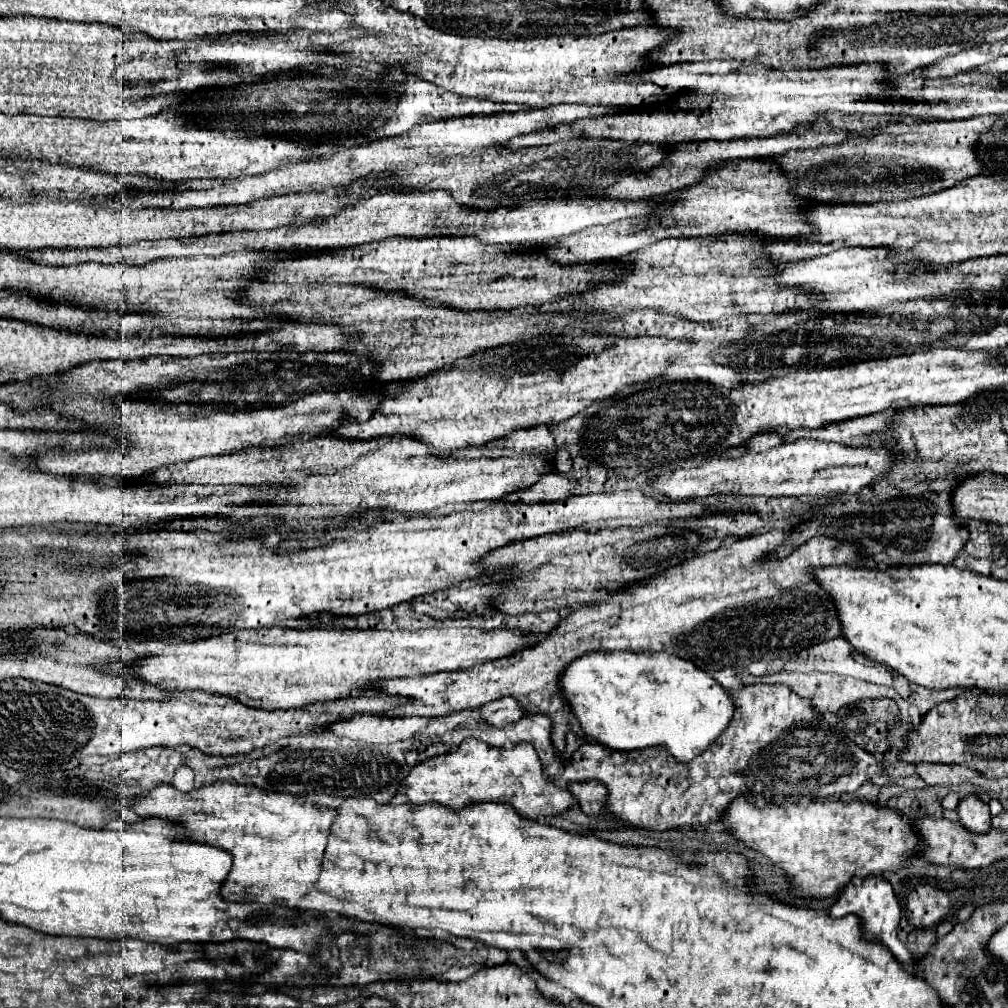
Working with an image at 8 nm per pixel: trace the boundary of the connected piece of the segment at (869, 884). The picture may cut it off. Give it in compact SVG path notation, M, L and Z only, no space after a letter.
M857 876L851 878L851 882L843 888L843 892L839 894L837 902L831 906L829 910L831 918L843 918L847 914L859 914L863 918L863 930L873 936L873 938L879 938L893 954L895 958L901 962L901 964L907 964L911 970L915 970L915 964L919 958L915 958L911 954L911 950L899 942L897 938L897 926L899 926L899 920L901 920L901 906L895 898L895 892L893 892L893 886L881 878L881 876L867 876L867 878L857 878Z

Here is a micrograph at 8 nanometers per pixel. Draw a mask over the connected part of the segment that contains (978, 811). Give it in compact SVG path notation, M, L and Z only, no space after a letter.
M965 796L959 806L959 822L975 834L985 834L991 828L991 814L989 806L979 796Z

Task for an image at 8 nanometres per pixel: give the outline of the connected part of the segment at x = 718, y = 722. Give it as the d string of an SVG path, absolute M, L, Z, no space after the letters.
M595 652L571 662L561 678L565 700L579 718L585 734L611 750L641 750L665 746L679 762L691 762L703 754L727 728L735 714L731 694L707 672L673 654L635 654L635 652Z

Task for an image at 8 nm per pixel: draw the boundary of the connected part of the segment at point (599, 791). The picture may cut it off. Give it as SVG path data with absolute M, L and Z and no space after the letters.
M583 782L583 784L569 784L571 794L577 798L581 810L589 816L599 816L603 812L603 798L605 790L599 782Z

